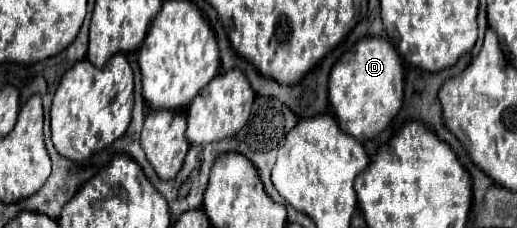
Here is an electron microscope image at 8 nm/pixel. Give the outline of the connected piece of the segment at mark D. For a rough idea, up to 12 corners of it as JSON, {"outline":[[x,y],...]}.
{"outline":[[363,37],[331,69],[341,131],[373,139],[401,109],[404,66]]}

